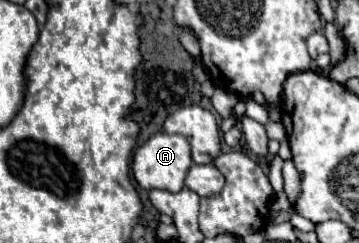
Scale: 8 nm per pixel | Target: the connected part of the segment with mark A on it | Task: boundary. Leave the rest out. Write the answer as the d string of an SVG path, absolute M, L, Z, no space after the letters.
M164 131L154 133L146 143L142 143L132 157L132 175L142 189L166 189L180 191L184 187L184 175L192 165L190 143L184 135L168 135Z

